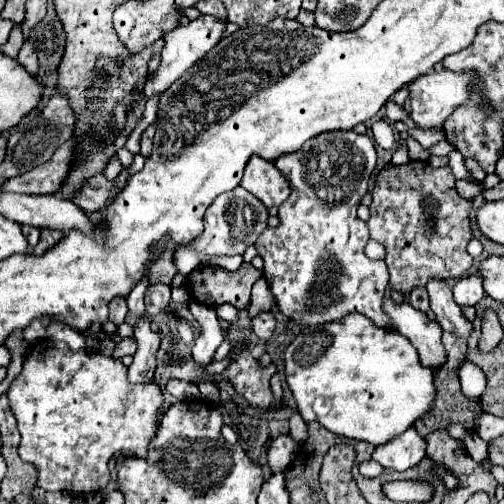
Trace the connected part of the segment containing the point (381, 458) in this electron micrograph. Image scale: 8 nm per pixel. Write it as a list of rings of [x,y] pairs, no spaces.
[[[408,428],[408,432],[402,432],[400,436],[396,436],[396,440],[388,440],[388,444],[376,446],[372,460],[382,464],[384,468],[402,472],[416,466],[424,456],[426,440],[414,428]]]

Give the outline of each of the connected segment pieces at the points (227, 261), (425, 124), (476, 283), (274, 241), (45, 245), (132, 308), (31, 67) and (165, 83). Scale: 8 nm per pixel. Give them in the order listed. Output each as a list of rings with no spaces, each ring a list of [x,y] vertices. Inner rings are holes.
[[[228,256],[228,258],[208,258],[202,264],[206,266],[222,266],[226,270],[236,270],[242,264],[242,256]]]
[[[442,70],[420,76],[410,84],[410,118],[422,130],[430,130],[430,128],[442,130],[444,120],[456,110],[456,106],[460,106],[468,98],[468,86],[472,84],[474,84],[472,72],[456,74],[450,70]]]
[[[472,274],[454,284],[454,300],[458,306],[476,306],[484,298],[482,278]]]
[[[354,130],[322,132],[310,140],[310,178],[306,178],[306,160],[302,152],[280,156],[274,166],[290,180],[292,194],[290,204],[278,206],[280,224],[266,228],[254,242],[258,256],[264,260],[262,274],[270,286],[278,310],[300,326],[320,326],[324,322],[342,320],[348,314],[364,314],[374,326],[392,330],[394,324],[382,310],[382,298],[386,288],[386,264],[370,260],[364,254],[368,242],[366,222],[358,220],[356,210],[360,200],[368,192],[368,180],[376,166],[376,148],[370,136],[360,136]]]
[[[42,228],[42,230],[40,230],[40,242],[32,248],[32,254],[34,254],[34,256],[44,254],[44,252],[46,252],[48,248],[52,248],[62,236],[64,236],[64,232],[52,232],[52,228]]]
[[[140,282],[136,284],[136,288],[128,294],[126,302],[128,302],[128,314],[134,318],[142,318],[144,316],[144,294],[146,294],[148,282]]]
[[[24,42],[20,52],[18,52],[18,62],[28,70],[32,72],[32,76],[38,74],[38,60],[36,60],[36,50],[30,42]]]
[[[200,16],[192,22],[188,22],[186,26],[176,26],[172,28],[172,32],[164,32],[162,40],[164,40],[164,48],[162,48],[162,60],[160,66],[154,72],[148,72],[146,76],[146,84],[144,84],[144,98],[152,98],[158,96],[160,92],[168,90],[172,86],[172,82],[176,82],[180,76],[184,76],[184,72],[188,68],[192,68],[192,64],[196,64],[198,60],[202,60],[224,36],[226,30],[226,22],[224,20],[216,20],[212,16]]]

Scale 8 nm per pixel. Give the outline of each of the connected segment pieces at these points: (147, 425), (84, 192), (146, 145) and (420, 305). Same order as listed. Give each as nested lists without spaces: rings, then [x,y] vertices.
[[[38,340],[36,344],[32,344],[24,364],[22,364],[22,370],[18,374],[18,378],[12,380],[6,396],[8,396],[8,402],[10,402],[10,408],[12,408],[12,414],[16,416],[16,422],[18,422],[18,430],[20,430],[20,446],[18,446],[18,454],[24,462],[30,462],[36,466],[38,470],[38,482],[36,486],[44,492],[68,492],[72,496],[76,494],[94,494],[94,492],[106,492],[106,484],[110,482],[110,472],[108,472],[108,460],[116,454],[116,452],[128,452],[128,454],[146,454],[148,452],[148,444],[150,440],[154,438],[158,426],[156,426],[156,416],[158,412],[162,410],[162,404],[164,404],[164,398],[162,398],[162,392],[158,388],[158,384],[152,380],[148,384],[130,384],[126,380],[126,366],[120,362],[120,360],[114,360],[110,356],[102,356],[98,352],[92,352],[88,354],[86,350],[80,350],[80,352],[72,352],[68,350],[66,344],[56,344],[56,342],[50,342],[48,340]]]
[[[96,174],[92,176],[92,180],[88,180],[88,184],[84,184],[84,188],[80,188],[80,192],[76,192],[74,204],[84,214],[92,214],[104,206],[104,202],[110,198],[110,192],[112,192],[112,182],[106,180],[104,174]]]
[[[148,126],[142,134],[142,140],[140,140],[140,154],[144,158],[148,158],[152,152],[152,136],[154,136],[154,126]]]
[[[415,288],[409,295],[411,305],[420,310],[420,312],[428,312],[428,294],[424,288]]]

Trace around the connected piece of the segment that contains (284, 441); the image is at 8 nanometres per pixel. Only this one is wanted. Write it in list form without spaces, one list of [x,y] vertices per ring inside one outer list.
[[[288,434],[278,436],[276,440],[272,440],[270,448],[268,448],[268,466],[270,470],[276,474],[280,470],[286,470],[288,464],[292,464],[296,452],[298,452],[298,442],[294,442]]]

